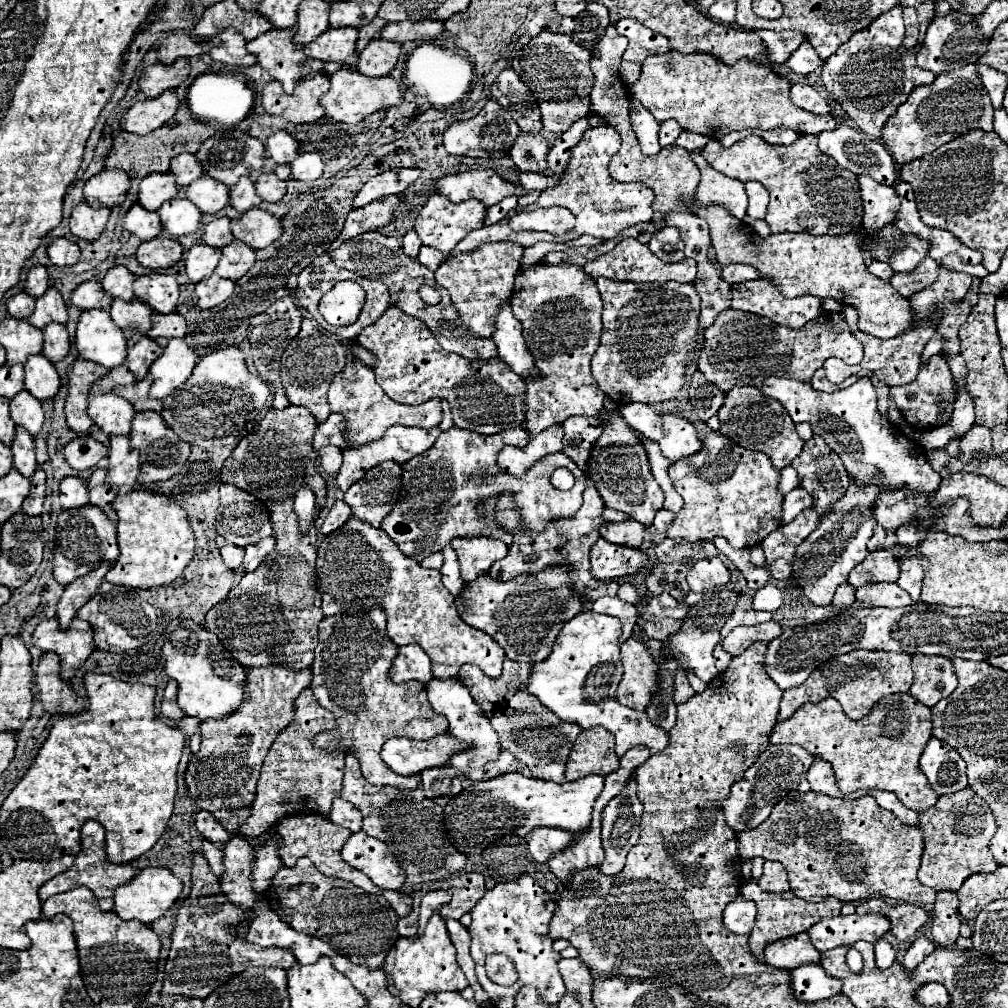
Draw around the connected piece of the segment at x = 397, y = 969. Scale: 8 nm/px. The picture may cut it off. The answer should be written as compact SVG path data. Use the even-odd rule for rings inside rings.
M428 891L422 897L418 932L414 937L400 937L382 965L388 977L388 991L410 1007L418 1007L428 991L462 991L468 987L468 979L456 963L456 949L450 941L444 919L438 915L438 909L448 901L448 897L446 891Z

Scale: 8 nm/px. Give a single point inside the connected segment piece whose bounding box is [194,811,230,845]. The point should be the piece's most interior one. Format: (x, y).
(205, 823)

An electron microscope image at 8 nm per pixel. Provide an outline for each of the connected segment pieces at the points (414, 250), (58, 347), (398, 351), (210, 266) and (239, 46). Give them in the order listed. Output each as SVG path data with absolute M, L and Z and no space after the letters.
M414 229L408 231L408 233L404 235L404 241L402 241L402 249L404 249L404 253L410 255L412 259L416 259L420 247L422 247L422 243L420 243L420 237L416 235L416 231L414 231Z
M50 323L48 327L44 327L42 355L46 359L56 363L56 361L60 361L68 355L68 349L70 349L70 339L68 339L68 331L66 331L64 325Z
M388 307L374 325L358 335L356 341L376 355L376 381L396 403L420 405L432 397L448 399L454 423L482 435L520 427L524 423L526 387L522 377L518 377L500 357L470 361L456 353L446 353L420 319L406 315L398 307Z
M194 245L184 259L186 265L186 275L192 283L198 283L200 279L206 279L212 275L220 261L220 249L208 247L208 245Z
M232 27L224 29L220 33L220 45L212 47L208 53L214 61L226 63L226 65L254 65L256 57L246 51L246 39Z

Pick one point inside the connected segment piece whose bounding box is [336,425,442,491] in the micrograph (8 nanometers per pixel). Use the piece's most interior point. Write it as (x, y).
(400, 443)

